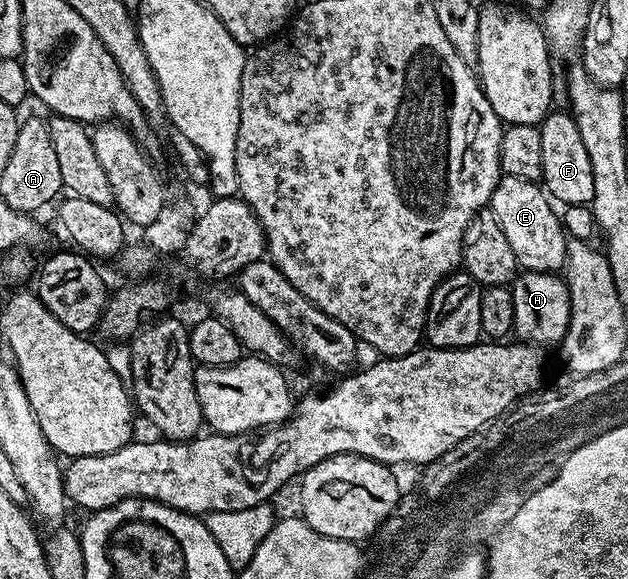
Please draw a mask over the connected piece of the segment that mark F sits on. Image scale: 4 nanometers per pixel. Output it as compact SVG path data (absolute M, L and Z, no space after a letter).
M550 111L548 117L541 122L539 132L543 163L541 182L546 193L563 206L590 205L595 194L594 173L591 158L583 145L583 138L579 135L576 119L568 111Z

